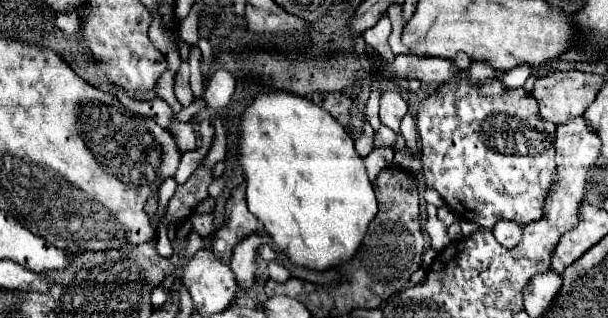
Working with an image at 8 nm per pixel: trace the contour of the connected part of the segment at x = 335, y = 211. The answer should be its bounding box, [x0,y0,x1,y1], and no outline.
[240,92,378,272]

